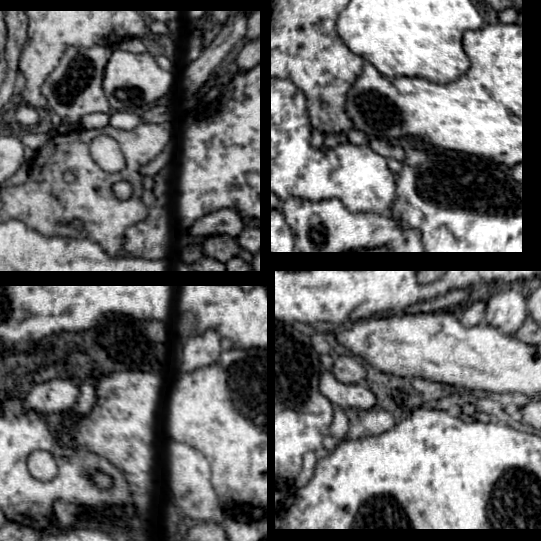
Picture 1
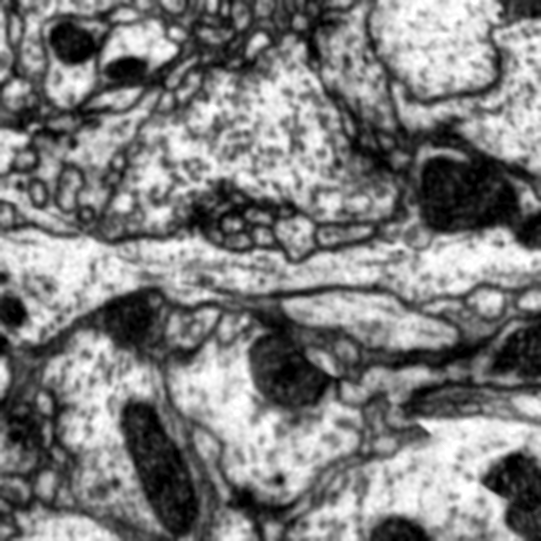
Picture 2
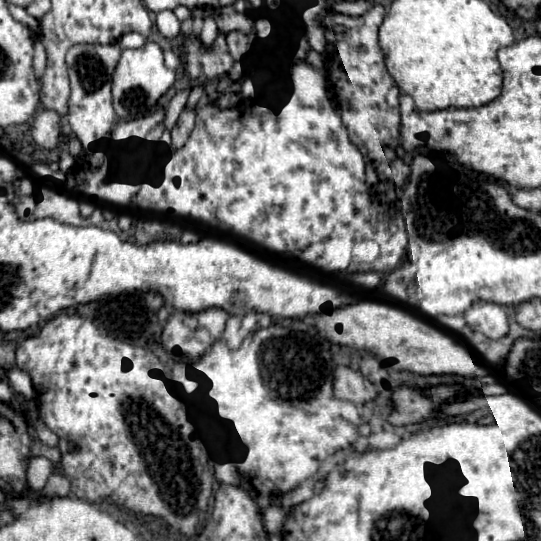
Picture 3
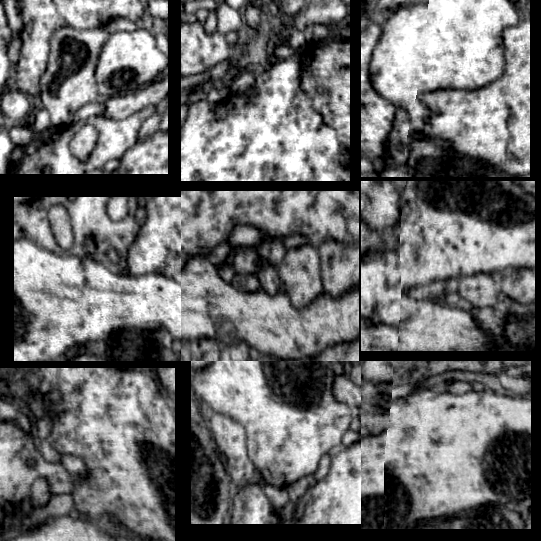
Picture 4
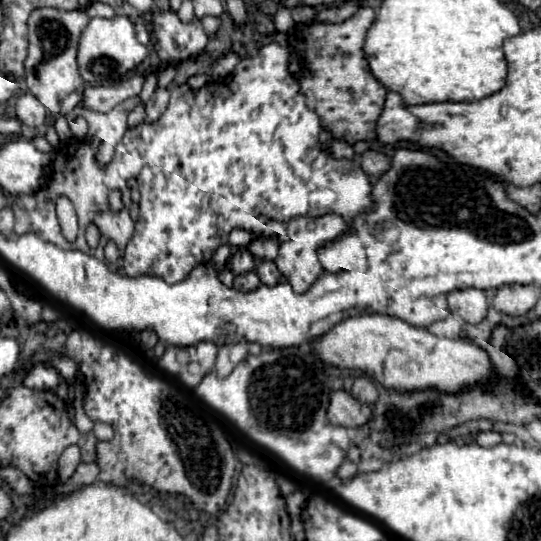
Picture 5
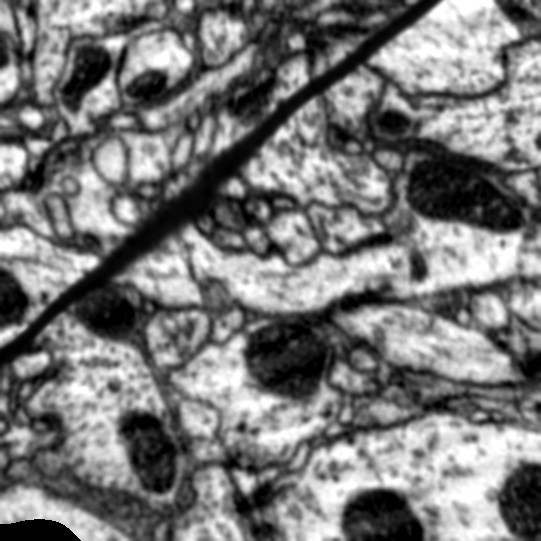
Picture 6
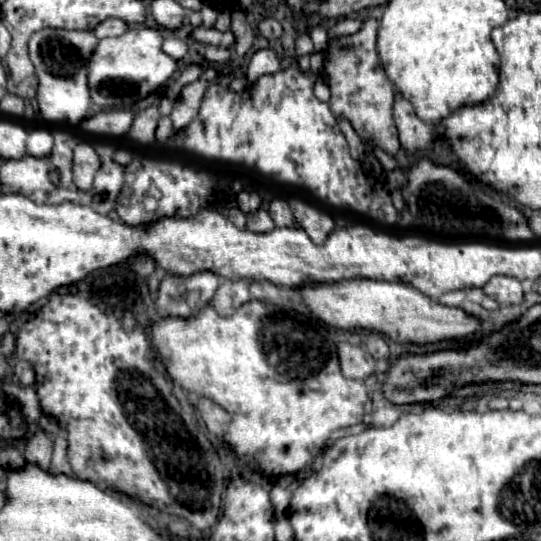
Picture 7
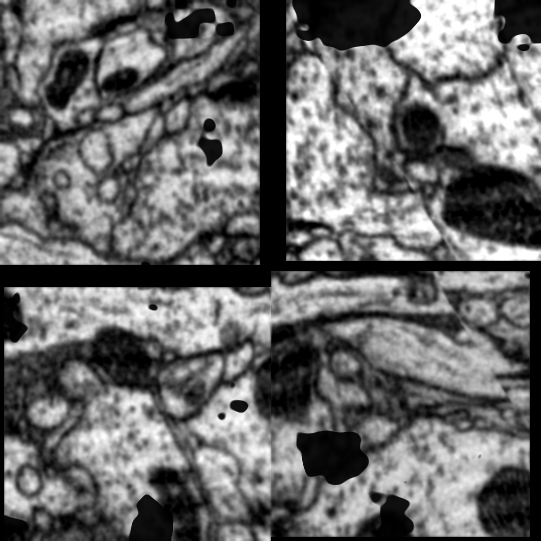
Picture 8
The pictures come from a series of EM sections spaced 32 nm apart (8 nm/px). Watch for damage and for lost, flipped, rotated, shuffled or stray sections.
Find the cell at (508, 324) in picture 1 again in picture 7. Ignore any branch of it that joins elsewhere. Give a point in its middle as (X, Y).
(507, 290)

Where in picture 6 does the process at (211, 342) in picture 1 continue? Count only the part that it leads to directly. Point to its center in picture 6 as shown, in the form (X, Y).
(224, 325)

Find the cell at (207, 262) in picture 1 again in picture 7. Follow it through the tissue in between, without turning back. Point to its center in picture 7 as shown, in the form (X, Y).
(262, 222)

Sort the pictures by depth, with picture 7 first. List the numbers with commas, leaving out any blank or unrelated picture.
7, 2, 3, 5, 4, 6, 8, 1

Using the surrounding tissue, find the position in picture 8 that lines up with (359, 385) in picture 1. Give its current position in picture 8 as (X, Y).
(355, 382)

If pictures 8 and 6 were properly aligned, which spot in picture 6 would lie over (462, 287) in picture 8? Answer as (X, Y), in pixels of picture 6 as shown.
(467, 279)

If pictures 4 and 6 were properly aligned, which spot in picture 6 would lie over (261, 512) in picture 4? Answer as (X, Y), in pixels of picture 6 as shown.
(224, 489)

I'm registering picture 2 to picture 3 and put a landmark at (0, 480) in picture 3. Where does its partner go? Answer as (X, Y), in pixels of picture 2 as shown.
(7, 495)

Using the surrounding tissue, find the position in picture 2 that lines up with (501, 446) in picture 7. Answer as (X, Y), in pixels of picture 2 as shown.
(478, 446)

